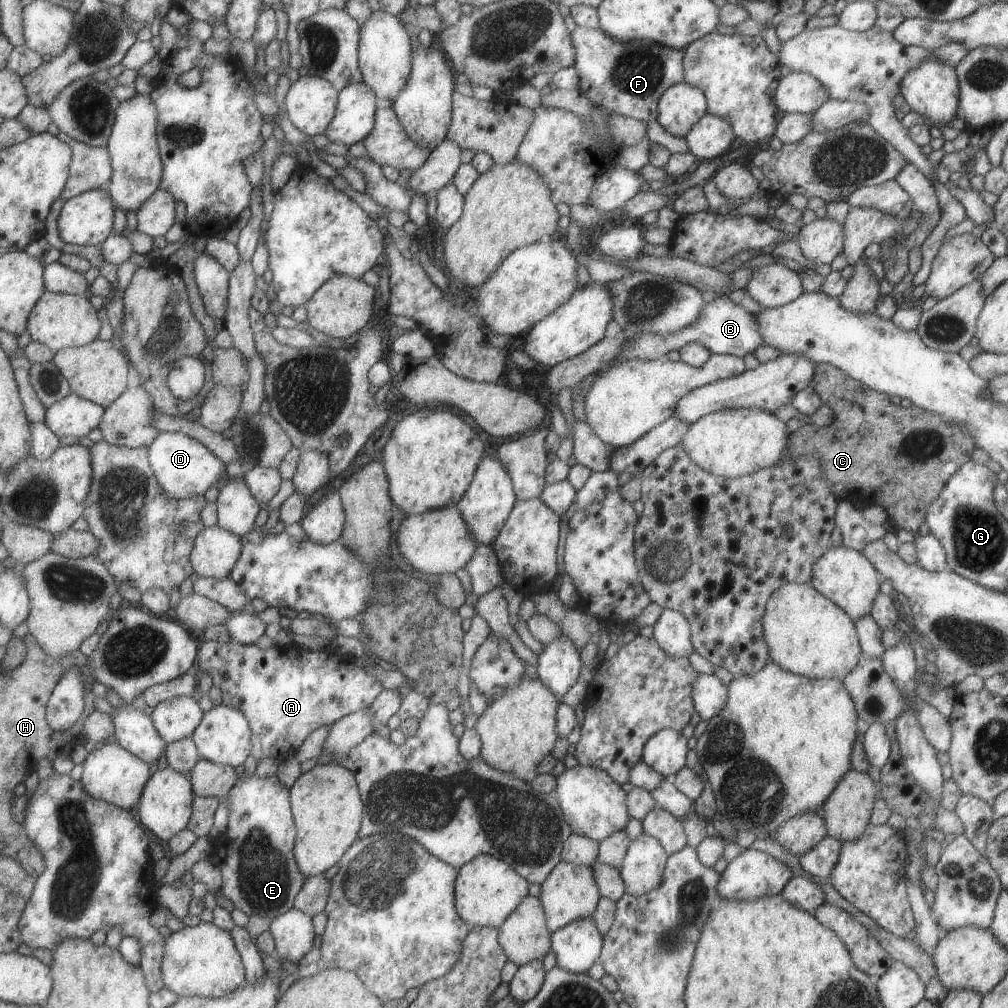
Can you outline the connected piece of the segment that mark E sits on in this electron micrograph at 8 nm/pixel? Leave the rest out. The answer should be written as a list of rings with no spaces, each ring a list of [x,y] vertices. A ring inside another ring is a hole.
[[[253,774],[243,779],[227,796],[229,821],[227,830],[219,832],[212,844],[211,863],[224,874],[221,894],[249,917],[261,915],[270,920],[293,908],[307,876],[298,869],[294,857],[295,819],[292,817],[291,790],[275,774],[261,778]]]

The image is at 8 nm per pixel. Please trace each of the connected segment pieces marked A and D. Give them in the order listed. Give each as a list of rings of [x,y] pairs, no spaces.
[[[202,640],[197,664],[200,665],[201,673],[214,676],[215,686],[222,691],[222,704],[238,708],[250,720],[252,756],[257,762],[263,758],[273,758],[279,762],[287,756],[293,756],[301,742],[316,728],[332,725],[345,715],[368,708],[383,689],[364,669],[364,662],[369,659],[341,655],[331,647],[320,651],[308,651],[294,645],[263,649],[254,643],[248,645],[237,640],[230,643]]]
[[[160,432],[156,441],[149,447],[150,460],[160,485],[167,495],[181,500],[205,494],[215,482],[225,478],[227,465],[204,442],[184,432]]]

